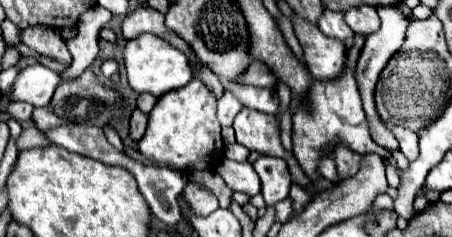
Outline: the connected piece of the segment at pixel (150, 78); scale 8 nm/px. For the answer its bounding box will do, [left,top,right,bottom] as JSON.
[124,34,194,98]

